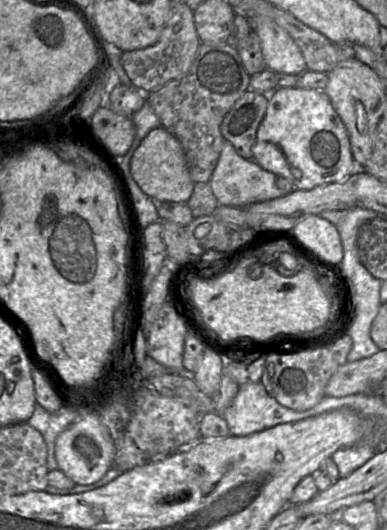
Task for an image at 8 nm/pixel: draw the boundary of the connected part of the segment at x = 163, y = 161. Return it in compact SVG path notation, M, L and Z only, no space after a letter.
M161 126L150 131L134 152L130 161L130 173L141 190L154 201L187 202L195 184L190 177L180 142Z

